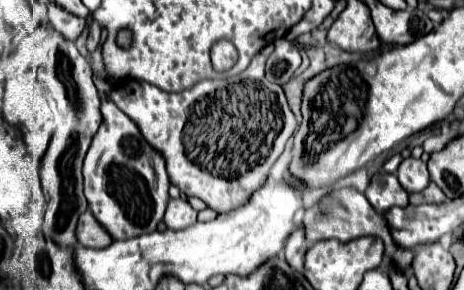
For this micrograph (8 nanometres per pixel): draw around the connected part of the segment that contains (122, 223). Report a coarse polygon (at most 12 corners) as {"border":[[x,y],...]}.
{"border":[[107,100],[83,162],[89,210],[113,240],[155,232],[165,162]]}

